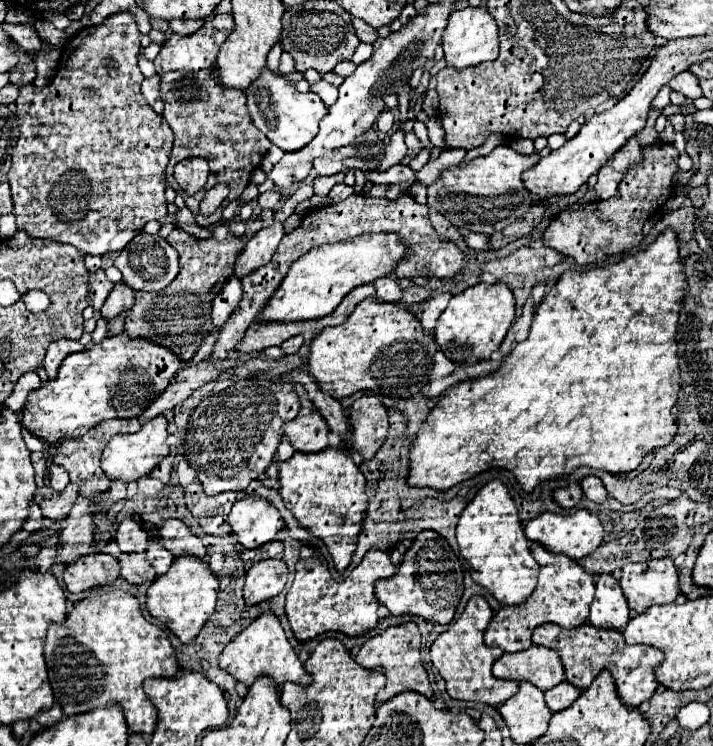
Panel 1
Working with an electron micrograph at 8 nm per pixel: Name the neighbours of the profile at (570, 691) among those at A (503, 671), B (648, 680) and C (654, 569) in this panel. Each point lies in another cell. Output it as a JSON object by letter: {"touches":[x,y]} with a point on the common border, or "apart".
{"A":{"touches":[554,686]},"B":{"touches":[573,684]},"C":"apart"}

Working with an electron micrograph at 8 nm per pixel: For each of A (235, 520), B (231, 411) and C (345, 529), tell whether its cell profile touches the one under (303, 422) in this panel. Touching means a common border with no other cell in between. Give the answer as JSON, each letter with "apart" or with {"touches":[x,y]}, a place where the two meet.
{"A":"apart","B":{"touches":[285,423]},"C":{"touches":[311,452]}}

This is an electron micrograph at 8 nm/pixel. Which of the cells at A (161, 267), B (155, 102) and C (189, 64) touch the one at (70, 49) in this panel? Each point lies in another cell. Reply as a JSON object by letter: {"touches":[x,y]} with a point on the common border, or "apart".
{"A":{"touches":[129,242]},"B":{"touches":[146,100]},"C":{"touches":[168,124]}}

